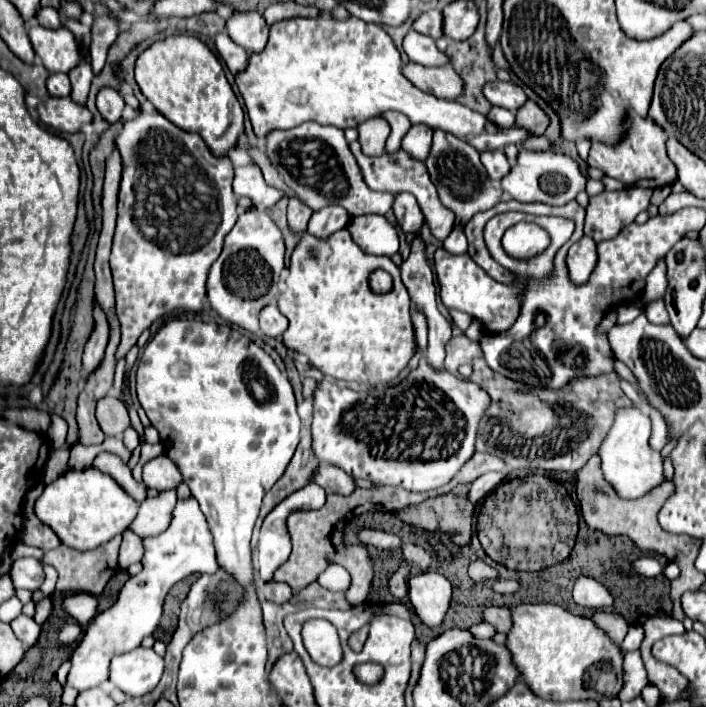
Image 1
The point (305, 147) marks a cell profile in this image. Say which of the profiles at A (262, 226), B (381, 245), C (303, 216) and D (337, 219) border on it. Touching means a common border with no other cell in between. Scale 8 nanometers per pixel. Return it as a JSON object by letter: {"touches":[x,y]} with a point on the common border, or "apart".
{"A":"apart","B":{"touches":[367,213]},"C":{"touches":[302,201]},"D":{"touches":[335,204]}}

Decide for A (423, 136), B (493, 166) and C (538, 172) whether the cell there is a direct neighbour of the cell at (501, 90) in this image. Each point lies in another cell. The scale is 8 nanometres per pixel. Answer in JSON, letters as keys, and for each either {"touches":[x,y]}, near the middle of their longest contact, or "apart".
{"A":"apart","B":"apart","C":"apart"}

